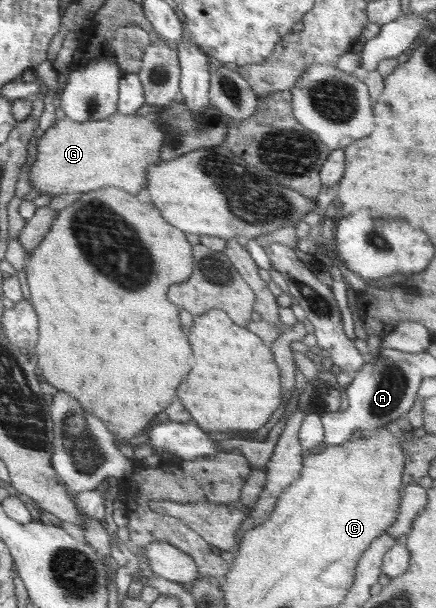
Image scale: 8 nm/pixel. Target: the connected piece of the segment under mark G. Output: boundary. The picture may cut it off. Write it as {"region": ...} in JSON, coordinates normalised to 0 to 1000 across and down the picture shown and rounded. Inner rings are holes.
{"region":[[[266,184],[250,196],[222,201],[179,202],[163,194],[128,197],[103,222],[89,229],[85,263],[71,273],[67,294],[73,309],[99,321],[177,319],[229,313],[241,308],[273,308],[284,316],[314,321],[337,309],[339,283],[372,268],[372,242],[390,214],[353,188],[289,189]]]}

